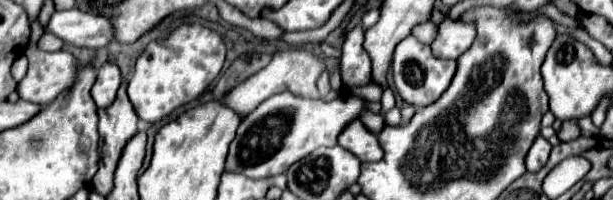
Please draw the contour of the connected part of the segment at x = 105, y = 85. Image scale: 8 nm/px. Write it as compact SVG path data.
M109 63L109 65L103 65L97 73L99 75L91 89L91 97L97 107L109 107L115 99L119 85L121 85L121 71L117 65Z

